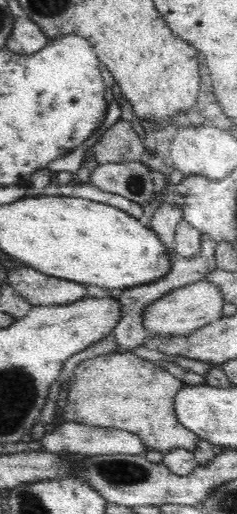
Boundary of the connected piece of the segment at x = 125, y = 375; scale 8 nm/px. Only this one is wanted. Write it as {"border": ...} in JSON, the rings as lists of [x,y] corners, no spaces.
{"border":[[[107,353],[83,360],[67,383],[70,385],[69,396],[63,409],[66,421],[131,432],[147,443],[148,450],[157,450],[163,454],[179,448],[193,452],[201,440],[197,434],[191,433],[179,423],[174,411],[175,394],[184,384],[154,363],[143,360],[134,353]]]}

